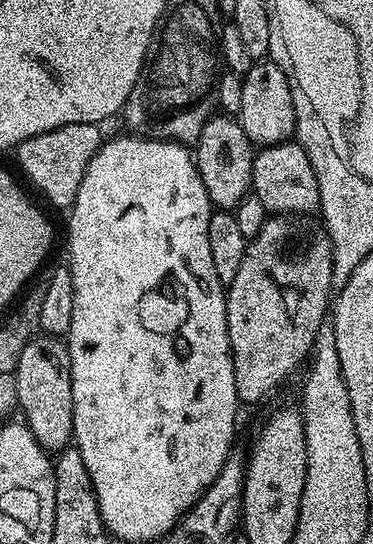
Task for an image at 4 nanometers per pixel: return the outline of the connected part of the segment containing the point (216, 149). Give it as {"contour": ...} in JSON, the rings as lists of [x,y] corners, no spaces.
{"contour":[[[216,113],[206,121],[200,138],[194,144],[194,158],[213,208],[235,209],[250,194],[253,154],[254,144],[248,140],[235,118]]]}

